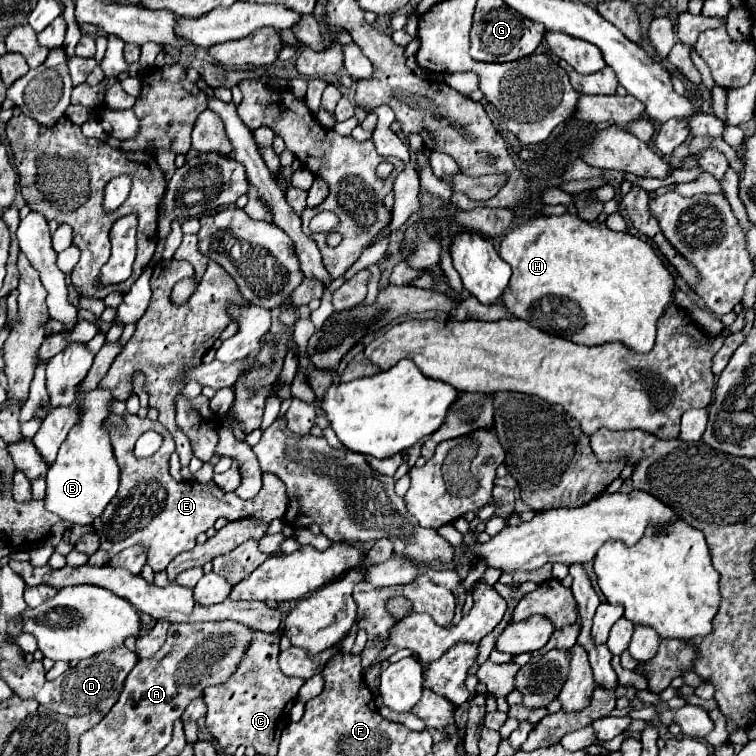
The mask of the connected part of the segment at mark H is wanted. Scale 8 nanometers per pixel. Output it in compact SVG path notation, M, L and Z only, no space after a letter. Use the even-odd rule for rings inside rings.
M574 214L542 216L514 226L500 244L500 258L512 266L510 284L502 296L504 306L542 332L576 344L620 342L634 352L648 354L654 348L658 318L674 304L676 278L648 242L628 232L608 230L604 222L580 220Z

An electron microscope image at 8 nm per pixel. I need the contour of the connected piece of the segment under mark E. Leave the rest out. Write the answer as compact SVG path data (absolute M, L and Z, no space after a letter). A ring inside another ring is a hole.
M122 414L122 416L108 416L106 420L114 428L110 430L112 436L112 448L116 462L120 466L120 488L116 496L112 498L112 504L102 512L102 516L96 518L92 524L96 528L96 534L100 536L100 550L88 560L92 566L102 566L110 558L114 558L120 550L140 544L148 552L146 564L152 566L152 570L164 570L176 554L182 554L184 550L190 550L194 546L194 540L200 532L206 532L214 522L224 516L228 520L240 520L244 516L256 516L260 520L274 520L282 518L288 506L288 494L284 488L284 482L278 480L278 476L264 474L262 490L254 496L254 500L242 500L234 492L224 492L214 482L202 484L202 482L176 482L168 472L168 460L172 454L172 436L168 436L168 430L150 418L140 418L136 414ZM146 430L154 430L162 434L164 444L162 448L146 460L138 460L132 454L134 442L140 434Z

